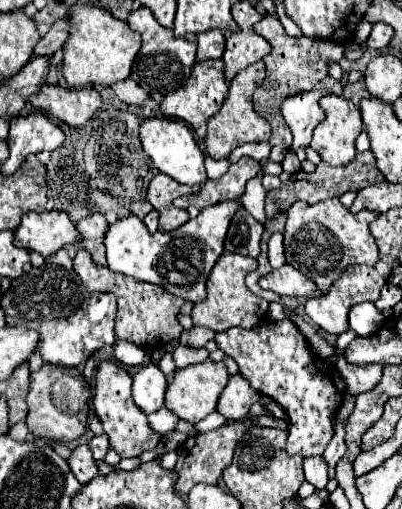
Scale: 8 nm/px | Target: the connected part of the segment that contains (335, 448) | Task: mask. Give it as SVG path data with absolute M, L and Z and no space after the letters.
M334 422L334 430L336 430L334 438L329 442L324 454L322 454L322 458L328 464L328 480L332 480L335 477L336 464L343 458L347 449L344 440L346 434L345 426L342 426L340 422Z

